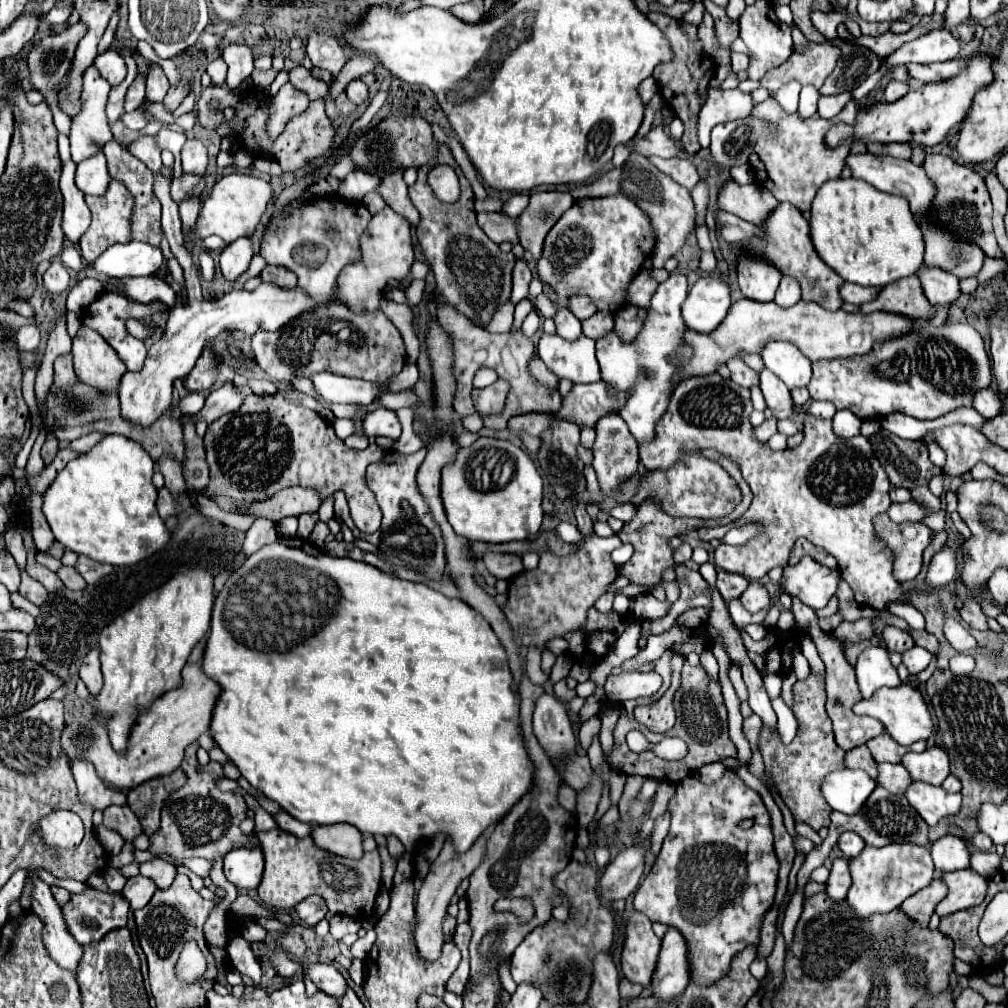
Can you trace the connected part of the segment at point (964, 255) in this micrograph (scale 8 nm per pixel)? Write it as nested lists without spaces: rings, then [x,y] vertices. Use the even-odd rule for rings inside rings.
[[[926,230],[924,242],[924,262],[930,266],[940,266],[960,280],[976,276],[982,268],[982,260],[986,258],[978,246],[956,244],[952,238],[948,238],[948,234],[940,234],[940,230]]]

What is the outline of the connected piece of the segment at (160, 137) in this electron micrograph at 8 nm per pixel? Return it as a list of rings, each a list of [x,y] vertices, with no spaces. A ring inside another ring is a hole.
[[[160,130],[158,134],[154,134],[154,140],[158,142],[158,148],[160,150],[170,150],[175,156],[174,163],[174,178],[181,178],[183,170],[181,166],[180,150],[186,142],[186,136],[184,132],[176,132],[176,130]]]

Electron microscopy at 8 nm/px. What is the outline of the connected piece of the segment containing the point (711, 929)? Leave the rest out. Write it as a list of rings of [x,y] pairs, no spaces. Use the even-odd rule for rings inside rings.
[[[726,770],[724,776],[712,784],[704,784],[698,776],[688,776],[678,784],[676,794],[668,802],[668,812],[672,816],[670,832],[664,838],[662,850],[644,878],[644,886],[634,894],[634,908],[646,914],[652,922],[660,922],[676,928],[688,946],[688,966],[690,982],[698,986],[710,986],[730,972],[732,958],[740,954],[746,946],[760,944],[760,924],[764,914],[774,904],[776,878],[778,878],[778,858],[774,852],[774,834],[770,824],[770,814],[760,798],[760,794],[748,788],[734,770]],[[752,818],[752,828],[742,828],[740,822]]]

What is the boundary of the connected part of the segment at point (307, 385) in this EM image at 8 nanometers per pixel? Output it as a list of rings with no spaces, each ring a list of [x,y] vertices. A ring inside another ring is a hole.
[[[296,374],[296,376],[293,376],[291,385],[294,389],[312,396],[312,398],[314,398],[315,400],[320,399],[318,394],[314,390],[314,386],[311,380],[305,376],[300,376],[300,374]]]

